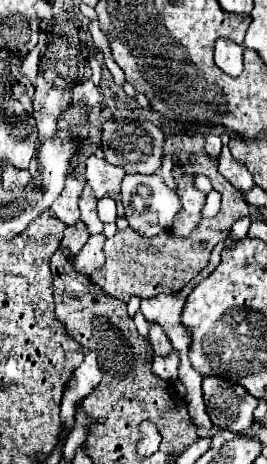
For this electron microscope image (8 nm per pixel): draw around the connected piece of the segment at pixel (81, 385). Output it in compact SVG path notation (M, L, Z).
M88 351L84 355L84 361L80 363L80 367L74 371L72 379L68 381L61 400L60 418L62 424L68 425L68 431L74 427L74 411L78 407L78 401L84 399L86 395L90 395L92 389L100 383L100 379L102 379L102 373L100 373L96 355Z

